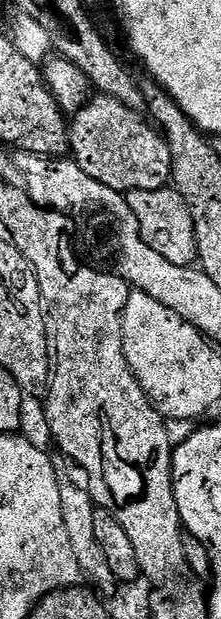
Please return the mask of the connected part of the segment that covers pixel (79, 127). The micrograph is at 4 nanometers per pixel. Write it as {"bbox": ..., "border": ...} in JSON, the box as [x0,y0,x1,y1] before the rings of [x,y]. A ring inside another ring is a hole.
{"bbox":[70,94,172,193],"border":[[[93,94],[80,112],[71,116],[70,155],[86,174],[94,177],[94,181],[102,181],[102,185],[121,193],[157,191],[169,186],[172,177],[172,158],[163,135],[141,112],[122,105],[122,101],[109,95]]]}

